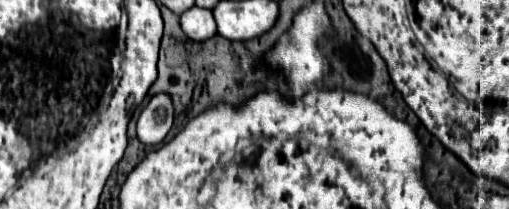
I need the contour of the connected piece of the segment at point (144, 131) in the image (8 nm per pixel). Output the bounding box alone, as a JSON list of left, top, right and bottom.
[138,94,174,144]

